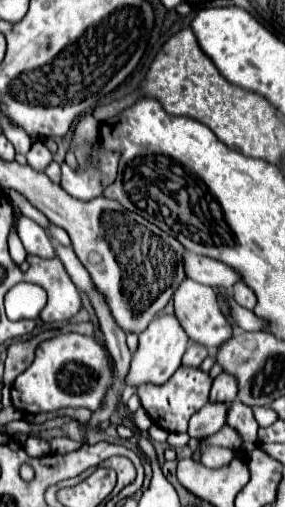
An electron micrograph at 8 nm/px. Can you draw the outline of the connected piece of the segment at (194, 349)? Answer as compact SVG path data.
M190 344L186 348L186 354L182 356L182 366L196 368L202 364L202 360L208 356L208 348L200 348L200 344Z

